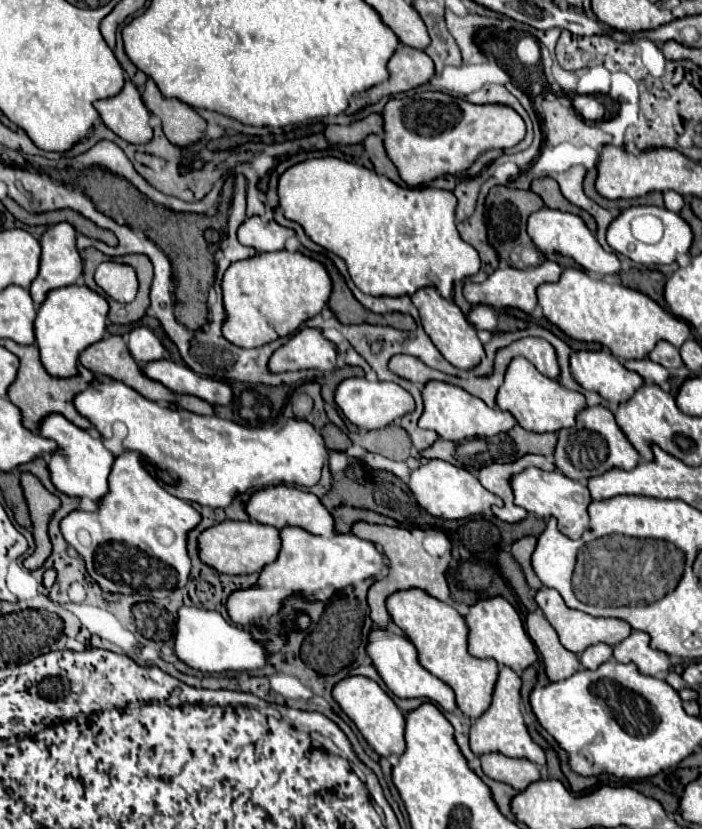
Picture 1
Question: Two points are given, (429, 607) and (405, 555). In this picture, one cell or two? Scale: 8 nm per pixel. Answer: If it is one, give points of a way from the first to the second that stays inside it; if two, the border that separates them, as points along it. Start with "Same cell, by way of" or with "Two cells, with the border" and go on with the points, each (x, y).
Two cells, with the border (393, 595), (395, 592), (418, 588), (423, 590), (423, 592), (427, 592), (429, 596), (437, 598), (437, 600), (442, 600), (446, 603), (451, 602)

